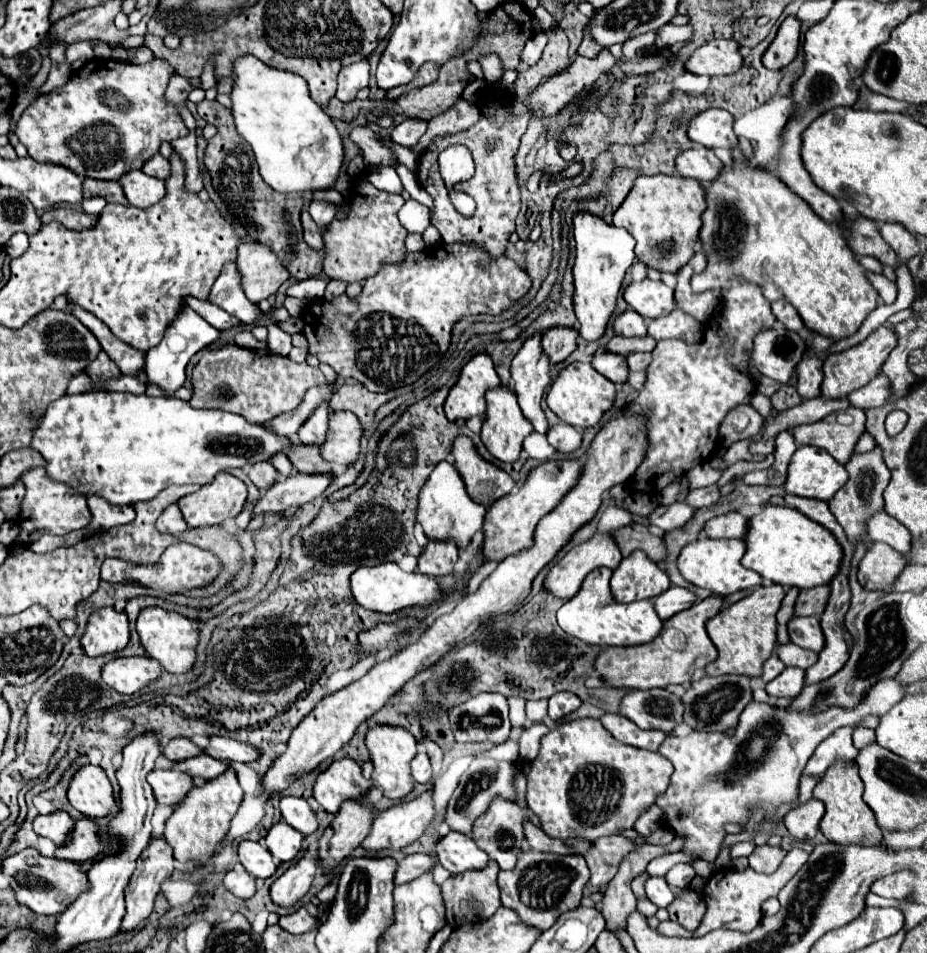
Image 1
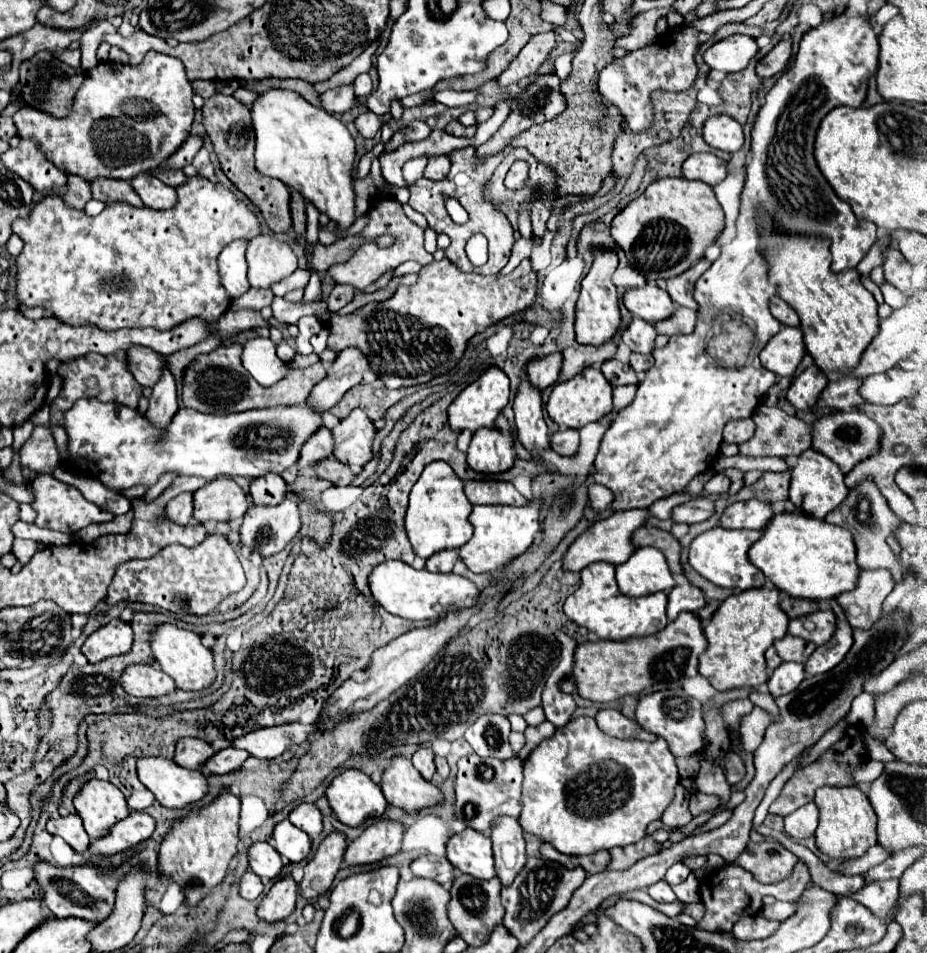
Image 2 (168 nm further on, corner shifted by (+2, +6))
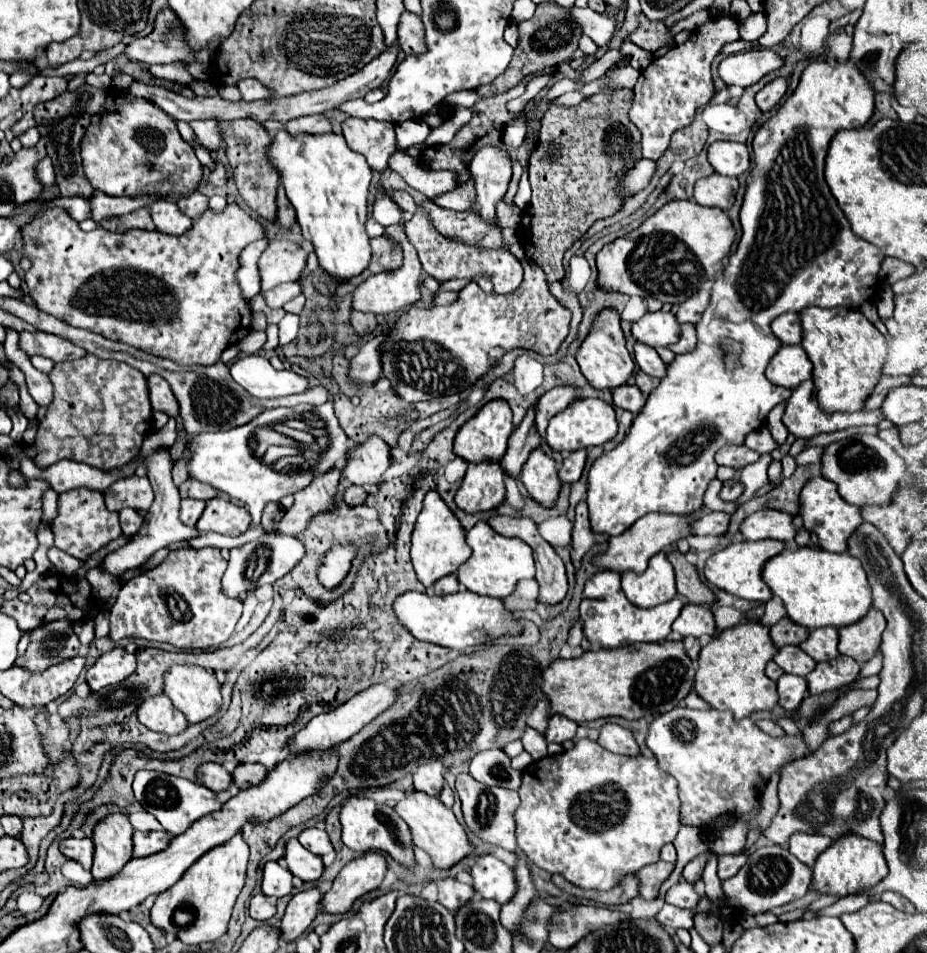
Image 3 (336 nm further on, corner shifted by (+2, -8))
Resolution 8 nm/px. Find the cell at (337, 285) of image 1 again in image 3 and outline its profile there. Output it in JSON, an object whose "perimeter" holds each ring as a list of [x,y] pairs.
{"perimeter":[[[351,311],[351,325],[357,335],[365,335],[377,327],[377,319],[373,313],[363,313],[363,311]]]}

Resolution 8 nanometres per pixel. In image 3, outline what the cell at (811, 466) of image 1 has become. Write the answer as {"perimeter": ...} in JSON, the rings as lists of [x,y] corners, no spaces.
{"perimeter":[[[813,477],[809,479],[809,483],[805,483],[799,497],[799,517],[803,519],[803,527],[811,535],[811,543],[833,553],[847,551],[847,537],[863,523],[859,509],[851,503],[845,503],[845,499],[841,499],[837,491],[837,485],[825,477]]]}

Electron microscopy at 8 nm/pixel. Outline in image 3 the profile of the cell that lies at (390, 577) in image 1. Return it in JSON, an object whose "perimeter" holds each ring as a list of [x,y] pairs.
{"perimeter":[[[467,589],[451,595],[427,595],[419,591],[405,591],[397,595],[393,603],[393,611],[399,623],[419,641],[445,645],[457,651],[463,651],[465,647],[471,647],[471,645],[485,643],[499,635],[515,635],[521,631],[521,627],[517,625],[517,619],[511,615],[505,615],[507,609],[501,599],[493,599],[485,595],[481,597]]]}

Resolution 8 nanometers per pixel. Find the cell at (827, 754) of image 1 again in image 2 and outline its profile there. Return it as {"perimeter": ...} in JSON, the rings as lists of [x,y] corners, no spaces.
{"perimeter":[[[861,693],[857,699],[853,699],[851,711],[847,713],[849,725],[869,725],[869,721],[873,721],[873,703],[875,703],[875,695],[869,693]]]}

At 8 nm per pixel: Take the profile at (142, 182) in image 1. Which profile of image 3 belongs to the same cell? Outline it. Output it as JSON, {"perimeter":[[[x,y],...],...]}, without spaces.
{"perimeter":[[[159,199],[151,207],[151,219],[155,227],[169,235],[181,235],[191,227],[191,219],[177,211],[177,205],[171,199]]]}

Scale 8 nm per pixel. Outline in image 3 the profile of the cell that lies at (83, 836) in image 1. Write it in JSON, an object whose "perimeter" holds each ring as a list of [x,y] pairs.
{"perimeter":[[[135,831],[133,835],[133,857],[147,857],[163,851],[169,845],[169,835],[165,831]]]}

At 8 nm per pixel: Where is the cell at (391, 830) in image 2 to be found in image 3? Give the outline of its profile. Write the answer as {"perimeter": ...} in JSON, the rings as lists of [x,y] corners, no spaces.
{"perimeter":[[[369,851],[349,861],[335,877],[333,887],[323,895],[323,909],[329,913],[349,911],[357,897],[381,885],[385,873],[387,861],[379,851]]]}

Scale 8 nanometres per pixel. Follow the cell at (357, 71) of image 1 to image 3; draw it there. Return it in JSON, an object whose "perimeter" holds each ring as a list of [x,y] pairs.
{"perimeter":[[[305,115],[299,119],[291,119],[287,121],[287,131],[291,135],[297,133],[329,133],[331,131],[331,121],[327,115]]]}

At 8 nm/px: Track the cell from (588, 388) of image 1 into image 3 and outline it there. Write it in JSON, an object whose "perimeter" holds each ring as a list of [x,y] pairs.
{"perimeter":[[[575,399],[569,407],[565,407],[549,421],[545,439],[555,451],[577,451],[603,445],[609,439],[613,439],[615,433],[617,433],[617,421],[615,421],[615,411],[609,403],[601,399]]]}

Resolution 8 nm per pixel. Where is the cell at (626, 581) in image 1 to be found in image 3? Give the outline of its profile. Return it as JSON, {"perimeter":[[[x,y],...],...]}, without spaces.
{"perimeter":[[[663,551],[649,559],[649,567],[645,573],[625,573],[621,577],[621,587],[625,597],[633,605],[643,609],[667,603],[677,595],[673,567],[665,559]]]}

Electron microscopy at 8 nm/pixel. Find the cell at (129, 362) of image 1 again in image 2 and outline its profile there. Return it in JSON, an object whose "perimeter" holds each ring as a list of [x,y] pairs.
{"perimeter":[[[131,347],[127,353],[127,363],[133,377],[143,387],[151,389],[157,383],[157,377],[161,377],[161,365],[165,365],[165,357],[145,347]]]}

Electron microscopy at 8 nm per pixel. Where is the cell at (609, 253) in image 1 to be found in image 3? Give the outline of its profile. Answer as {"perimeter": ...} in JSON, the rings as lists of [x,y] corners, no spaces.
{"perimeter":[[[605,307],[603,311],[599,311],[593,319],[593,325],[591,325],[587,337],[583,339],[583,343],[579,345],[579,351],[577,351],[577,363],[581,367],[581,373],[597,389],[615,389],[615,387],[623,385],[635,369],[635,363],[625,347],[625,337],[623,337],[619,319],[621,319],[619,311],[615,311],[613,307]]]}

